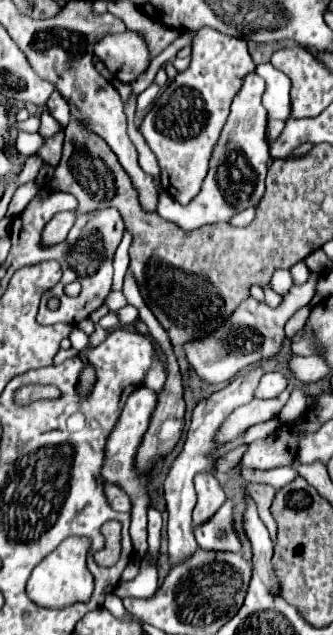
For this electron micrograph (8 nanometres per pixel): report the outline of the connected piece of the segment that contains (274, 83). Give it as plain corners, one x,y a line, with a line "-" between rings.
258,64
256,74
266,82
264,108
268,110
268,116
278,120
288,120
292,116
290,78
284,72
272,68
272,64

